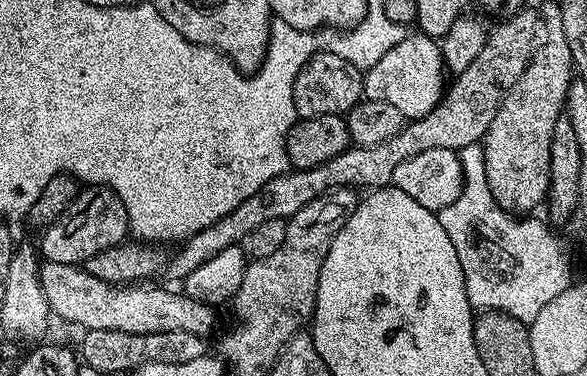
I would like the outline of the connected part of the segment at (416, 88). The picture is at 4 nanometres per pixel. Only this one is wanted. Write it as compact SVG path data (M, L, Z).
M420 32L410 33L383 60L364 71L364 97L371 102L382 102L399 108L406 120L422 118L436 108L447 90L447 69L438 39Z

